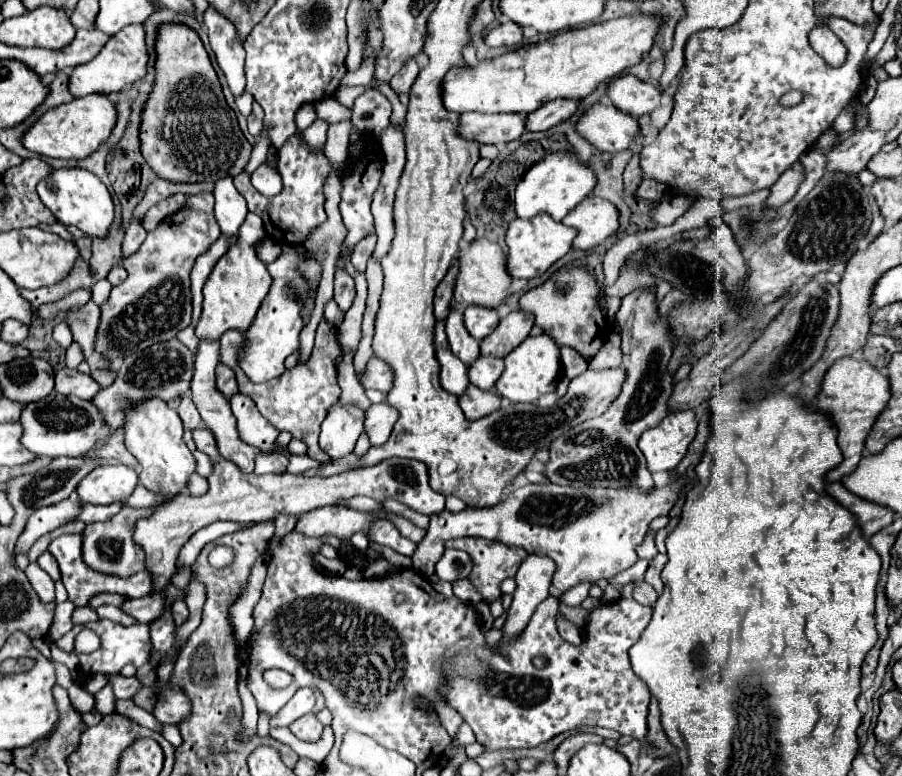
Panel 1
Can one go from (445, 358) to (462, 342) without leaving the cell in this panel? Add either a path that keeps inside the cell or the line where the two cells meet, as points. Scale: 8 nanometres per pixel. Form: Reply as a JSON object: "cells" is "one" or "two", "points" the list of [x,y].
{"cells":"two","points":[[445,320],[445,330],[451,352],[468,368]]}

